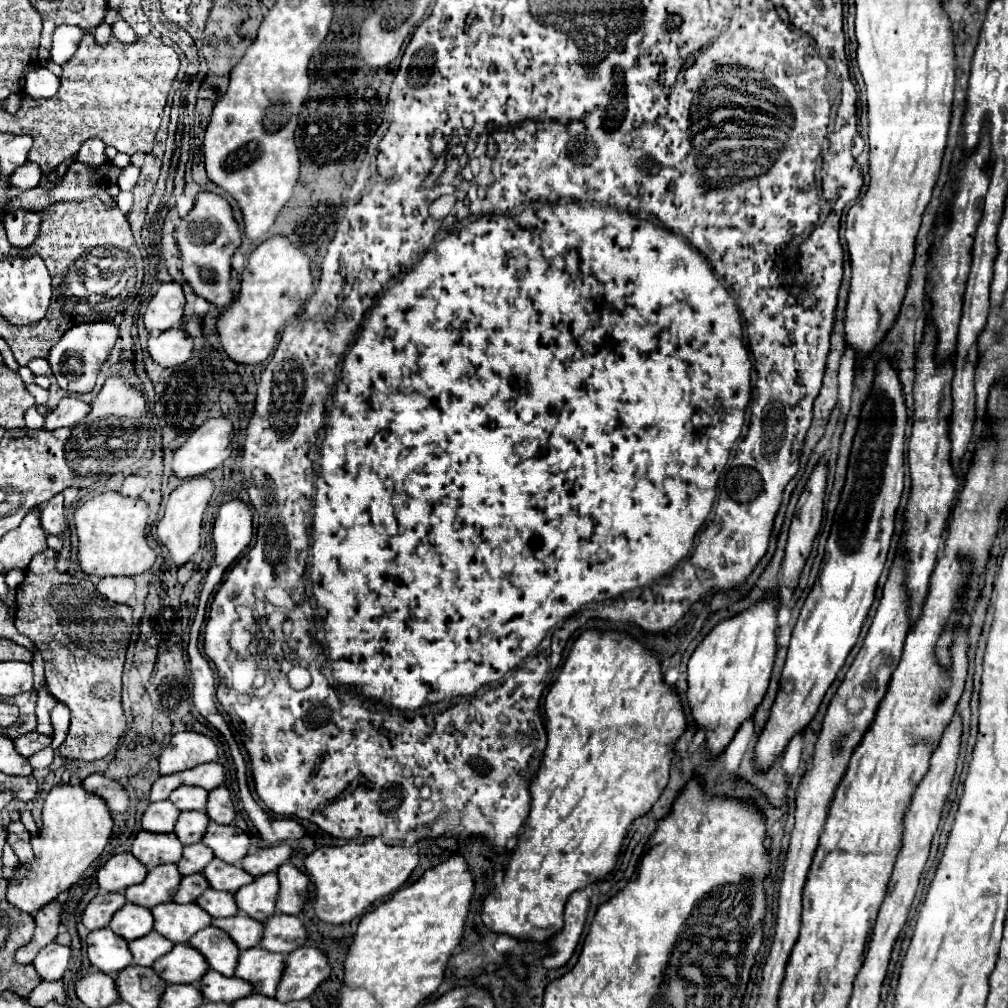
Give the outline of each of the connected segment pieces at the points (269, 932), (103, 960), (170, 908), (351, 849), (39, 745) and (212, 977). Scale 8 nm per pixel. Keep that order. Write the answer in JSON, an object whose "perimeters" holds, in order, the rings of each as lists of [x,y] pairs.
{"perimeters":[[[[278,912],[264,924],[264,938],[260,942],[260,948],[288,954],[304,944],[306,944],[306,926],[298,916]]],[[[102,928],[88,934],[88,958],[92,966],[110,974],[112,978],[118,976],[126,966],[132,964],[132,952],[128,942],[116,936],[110,928]]],[[[196,902],[192,904],[158,904],[154,910],[154,930],[174,944],[186,944],[198,930],[212,922],[212,916],[204,912]]],[[[380,840],[342,846],[322,846],[312,852],[304,866],[316,886],[314,910],[320,920],[330,924],[346,924],[352,918],[362,916],[378,898],[386,898],[400,890],[410,878],[420,860],[420,852],[412,846],[388,846]]],[[[34,730],[34,732],[30,732],[30,734],[18,736],[18,738],[14,740],[16,750],[18,750],[22,756],[26,756],[26,758],[30,758],[32,754],[36,754],[36,752],[40,752],[40,750],[48,748],[50,744],[52,744],[52,736],[38,734],[36,730]]],[[[208,970],[202,976],[202,980],[198,982],[198,988],[202,990],[206,1000],[210,1000],[210,1002],[228,1002],[228,1004],[256,992],[252,988],[252,984],[248,984],[248,980],[240,980],[236,976],[234,978],[220,976],[220,972],[216,972],[216,970]]]]}

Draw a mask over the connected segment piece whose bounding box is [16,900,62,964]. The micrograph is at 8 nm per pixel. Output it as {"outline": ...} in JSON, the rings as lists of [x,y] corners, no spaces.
{"outline":[[[52,900],[52,904],[40,908],[40,912],[36,912],[34,918],[36,918],[36,932],[34,932],[32,940],[16,952],[16,962],[20,962],[20,964],[30,964],[34,960],[34,956],[46,944],[54,942],[54,938],[58,936],[60,920],[62,920],[62,902]]]}

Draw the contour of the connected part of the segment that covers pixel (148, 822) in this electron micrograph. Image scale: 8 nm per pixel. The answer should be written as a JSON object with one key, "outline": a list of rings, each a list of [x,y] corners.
{"outline":[[[170,800],[154,802],[142,816],[142,828],[148,832],[172,832],[178,816],[180,810]]]}

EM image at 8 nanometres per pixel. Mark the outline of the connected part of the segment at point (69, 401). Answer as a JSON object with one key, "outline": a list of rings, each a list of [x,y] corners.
{"outline":[[[66,396],[60,400],[60,404],[46,416],[46,430],[56,430],[62,426],[76,426],[80,424],[80,420],[84,420],[84,416],[90,412],[90,404],[82,402],[74,396]]]}

